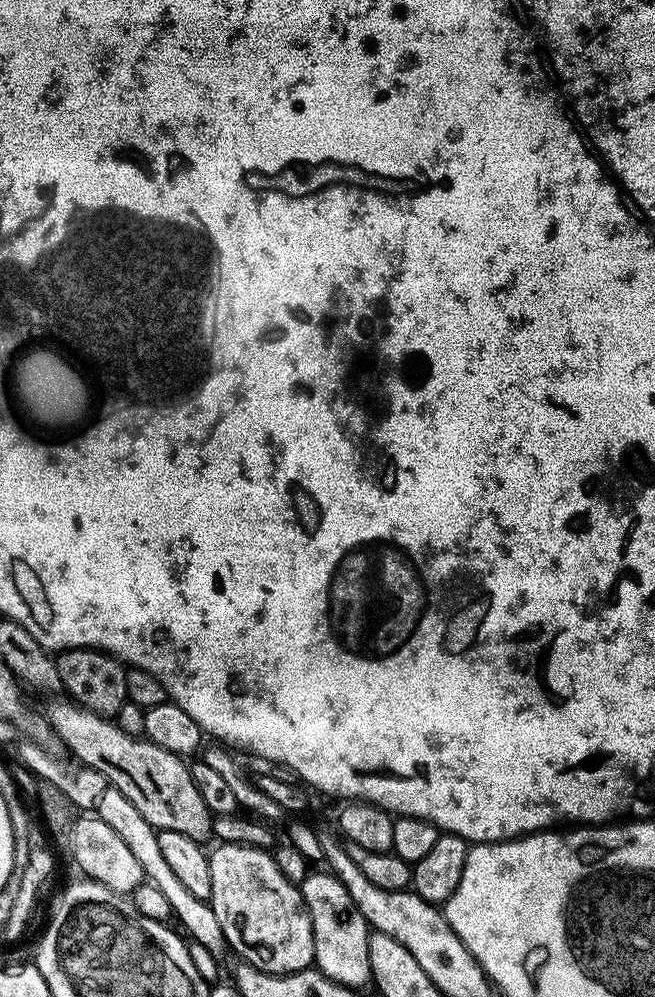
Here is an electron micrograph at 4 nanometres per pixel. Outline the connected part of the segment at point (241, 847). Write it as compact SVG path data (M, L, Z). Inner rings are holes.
M223 842L211 849L210 886L212 898L210 905L224 935L227 947L240 955L239 959L252 964L262 972L293 973L311 969L315 961L315 942L312 933L311 914L304 904L301 889L278 868L278 862L271 851L255 848L250 844L226 844Z

